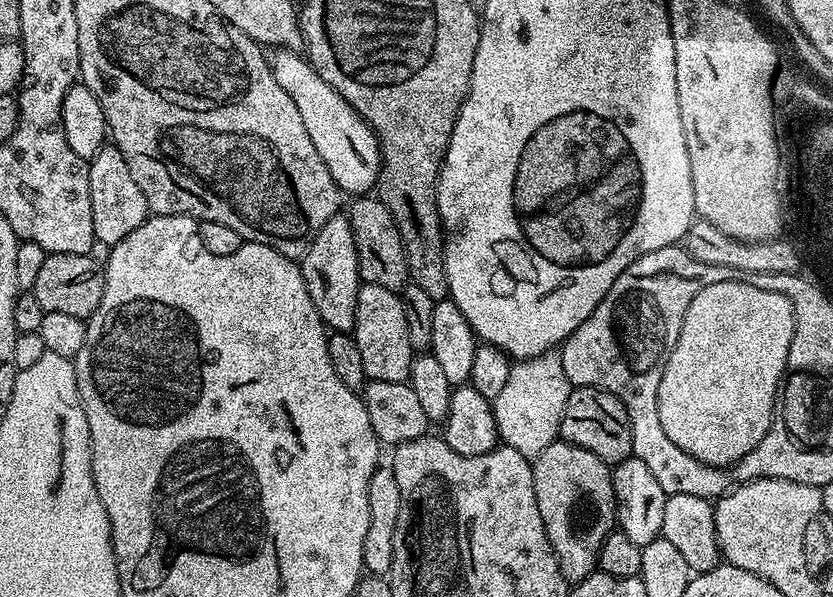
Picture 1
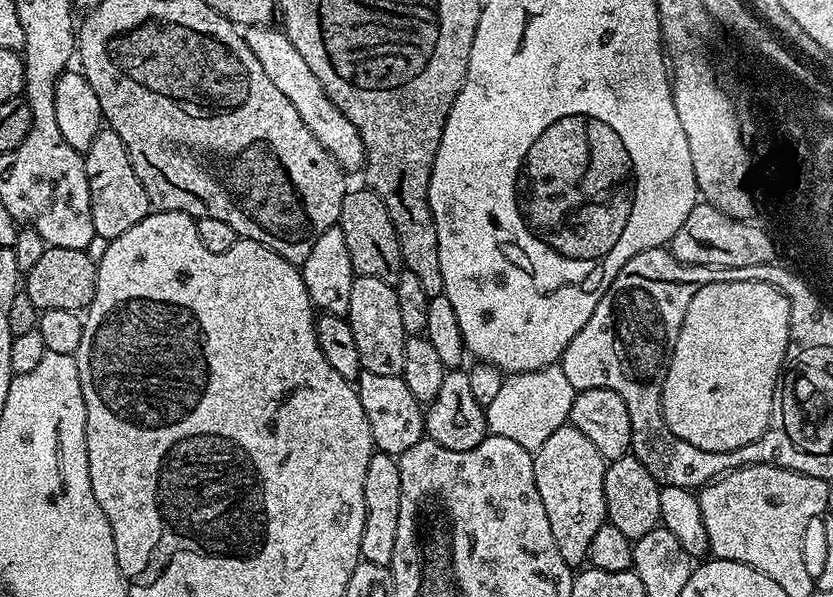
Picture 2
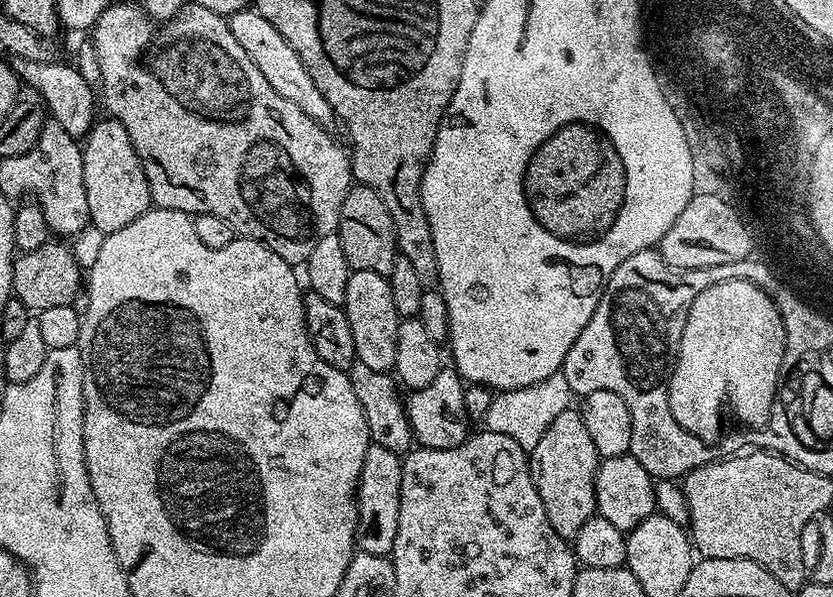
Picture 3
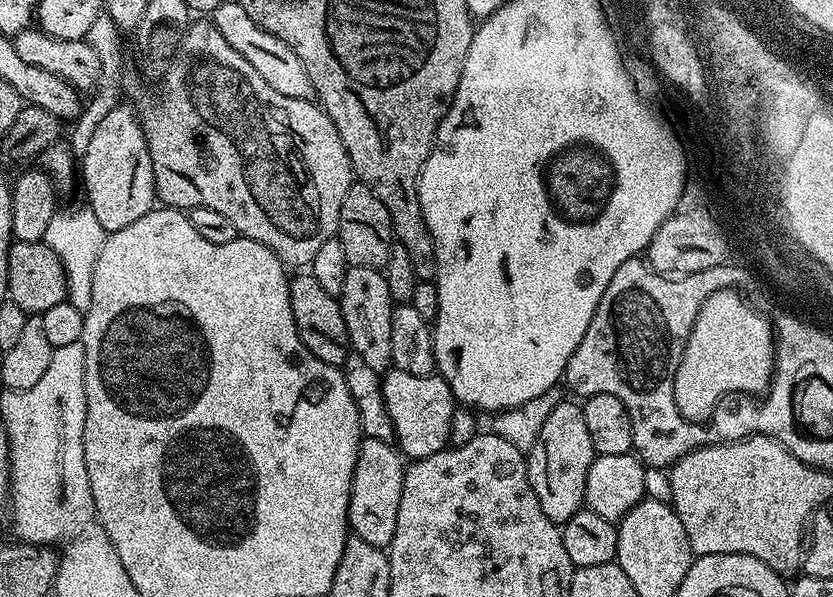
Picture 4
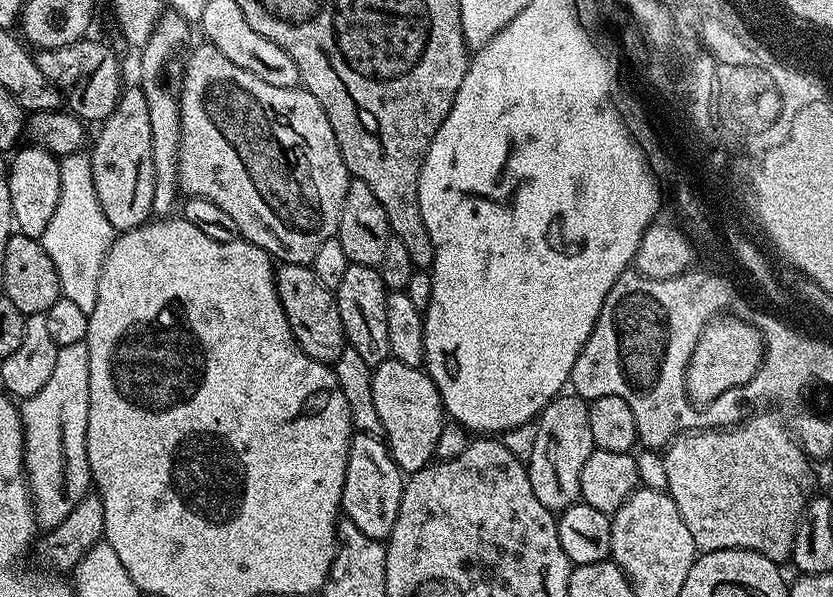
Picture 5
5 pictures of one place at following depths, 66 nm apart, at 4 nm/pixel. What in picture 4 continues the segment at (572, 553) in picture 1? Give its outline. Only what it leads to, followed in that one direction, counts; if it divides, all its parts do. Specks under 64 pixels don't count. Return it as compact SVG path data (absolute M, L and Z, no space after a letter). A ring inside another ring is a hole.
M561 399L554 406L554 410L550 410L546 422L542 422L542 430L534 446L526 452L528 481L538 498L538 506L542 506L542 514L546 514L546 518L553 520L557 526L563 526L569 518L585 507L586 474L597 455L594 442L590 442L590 430L586 427L583 407L579 403L571 404L570 401Z

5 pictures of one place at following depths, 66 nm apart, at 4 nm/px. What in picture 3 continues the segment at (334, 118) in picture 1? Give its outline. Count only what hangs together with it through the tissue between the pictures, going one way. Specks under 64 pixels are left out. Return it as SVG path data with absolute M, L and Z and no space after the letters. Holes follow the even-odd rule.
M243 10L228 16L227 21L234 39L242 45L242 50L246 50L246 54L250 54L250 62L254 62L258 70L262 70L262 78L266 78L266 82L270 82L270 86L274 86L274 90L278 90L282 98L294 102L294 106L298 106L307 116L314 118L316 124L328 126L333 123L334 113L330 102L326 102L322 90L314 86L314 78L310 78L302 58L298 58L294 46L290 46L290 42L286 42L286 38L282 38L282 34L278 34L278 30L274 30L274 26L270 26L270 22L266 22L266 18L262 18L260 12Z

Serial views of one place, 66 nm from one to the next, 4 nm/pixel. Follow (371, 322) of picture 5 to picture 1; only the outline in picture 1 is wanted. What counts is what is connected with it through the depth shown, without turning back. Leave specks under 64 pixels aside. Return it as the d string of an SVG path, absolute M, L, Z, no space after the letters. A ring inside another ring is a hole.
M361 283L354 318L356 345L362 354L362 370L366 370L368 380L407 381L414 359L414 349L410 342L410 333L406 331L406 310L402 310L400 292L391 292L384 286Z

